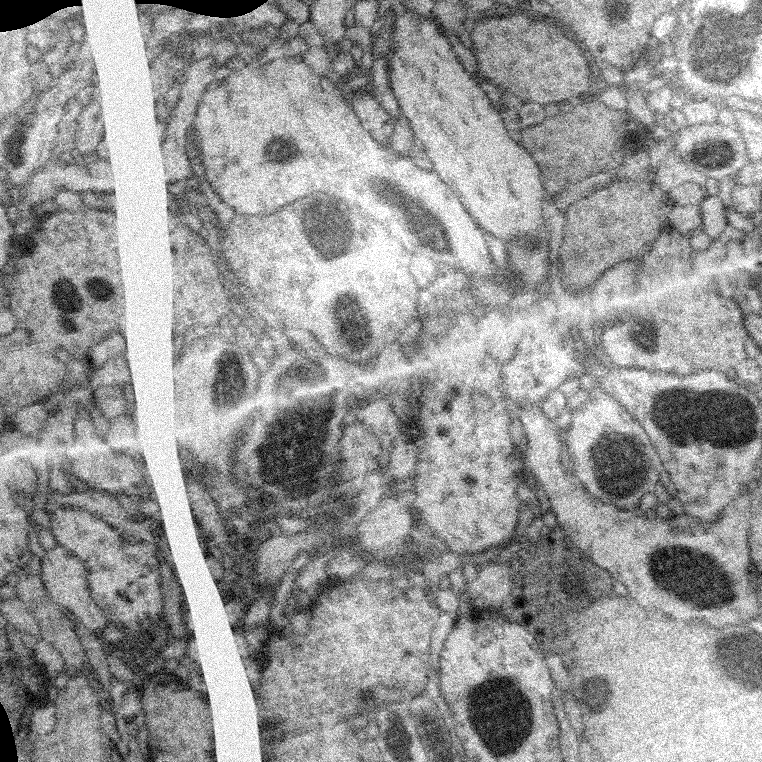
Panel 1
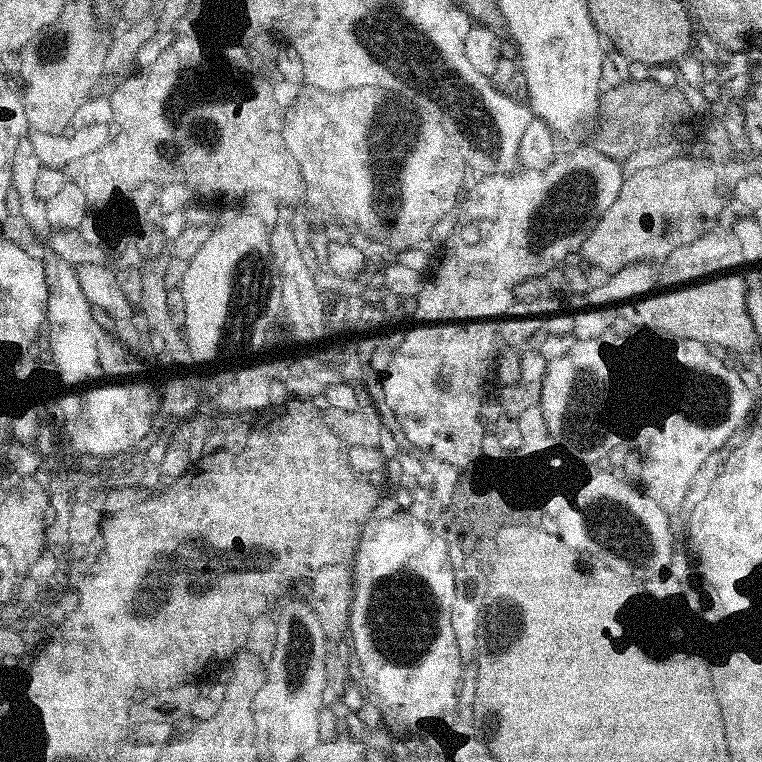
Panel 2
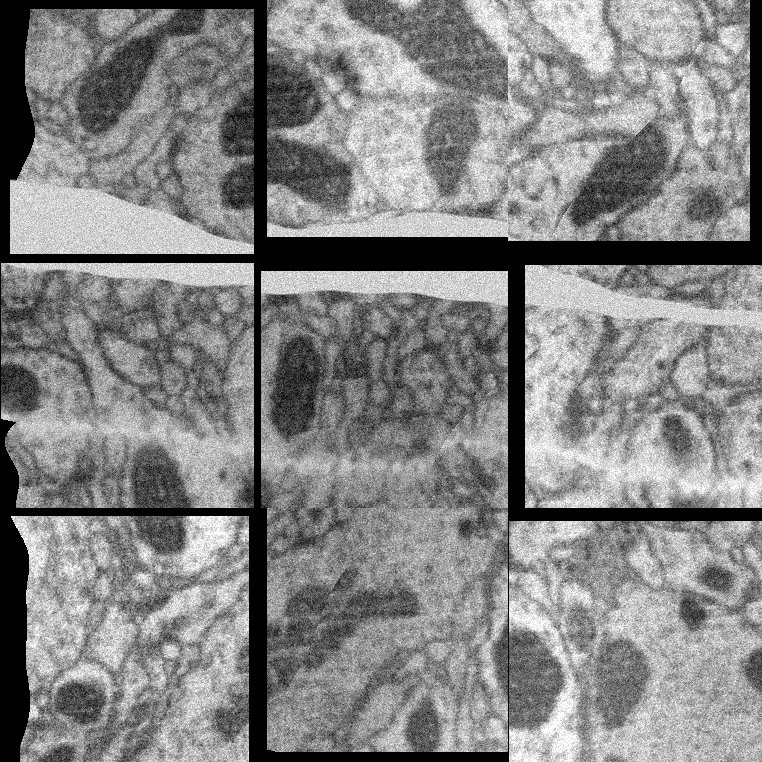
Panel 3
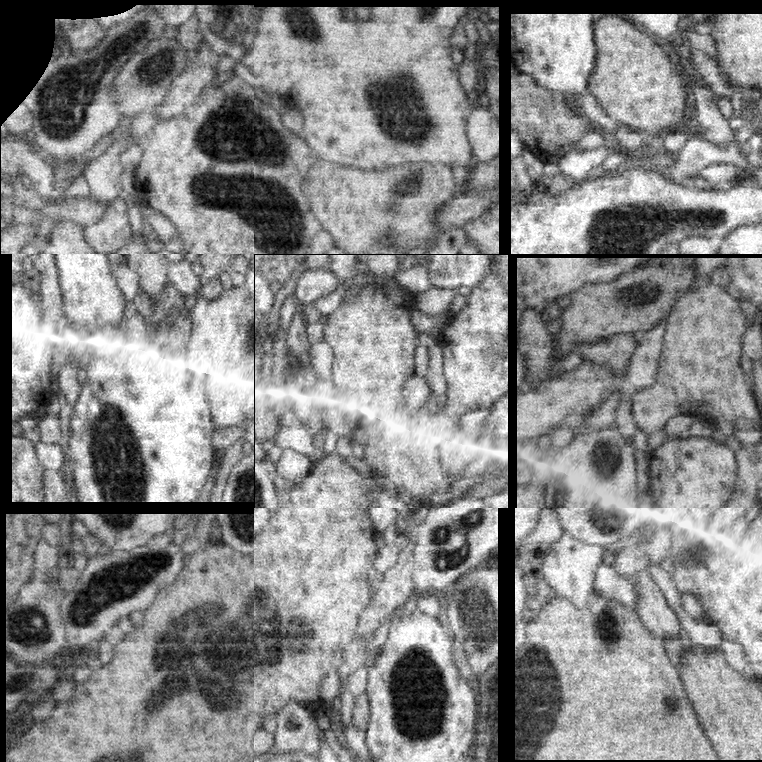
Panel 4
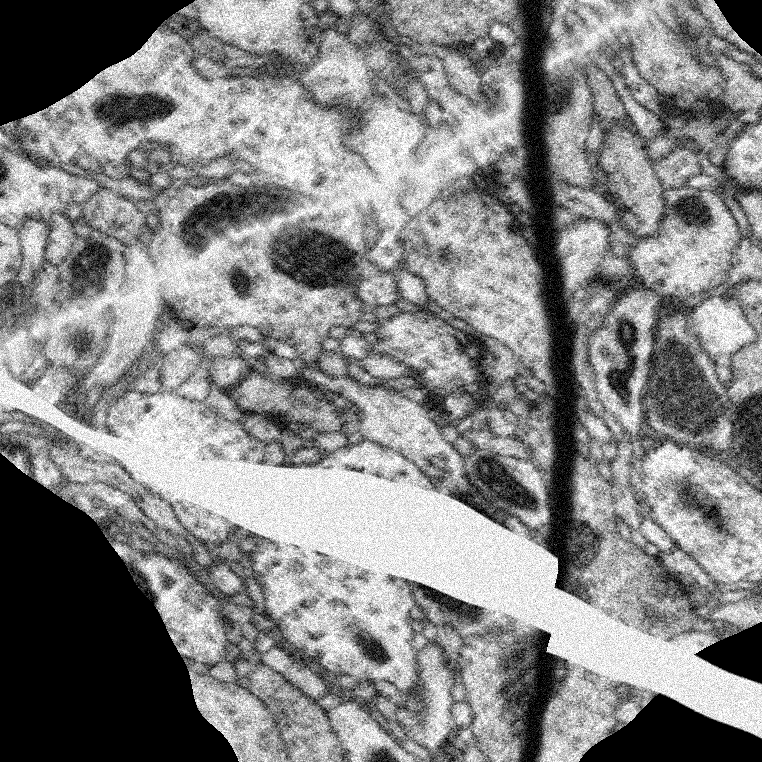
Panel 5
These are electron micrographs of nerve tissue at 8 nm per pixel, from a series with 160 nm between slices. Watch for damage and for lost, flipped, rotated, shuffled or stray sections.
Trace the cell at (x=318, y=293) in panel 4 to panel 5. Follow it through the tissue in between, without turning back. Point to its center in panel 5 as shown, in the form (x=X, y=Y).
(x=378, y=291)

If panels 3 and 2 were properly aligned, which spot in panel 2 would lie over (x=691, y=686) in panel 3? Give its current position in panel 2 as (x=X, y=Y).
(x=577, y=647)

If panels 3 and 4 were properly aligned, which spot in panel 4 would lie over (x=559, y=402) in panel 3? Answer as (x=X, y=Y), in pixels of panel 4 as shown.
(x=477, y=411)

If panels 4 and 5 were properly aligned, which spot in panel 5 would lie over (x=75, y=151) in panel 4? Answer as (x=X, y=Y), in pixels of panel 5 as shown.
(x=108, y=354)

